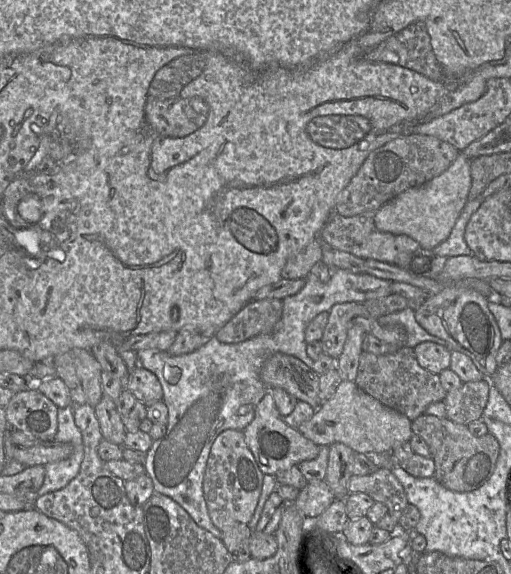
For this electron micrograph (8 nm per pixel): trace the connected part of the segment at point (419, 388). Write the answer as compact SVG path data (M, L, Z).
M407 346L385 355L362 351L354 383L368 395L404 414L411 421L424 414L429 404L442 401L446 394L438 375L422 368L415 358L413 348Z

